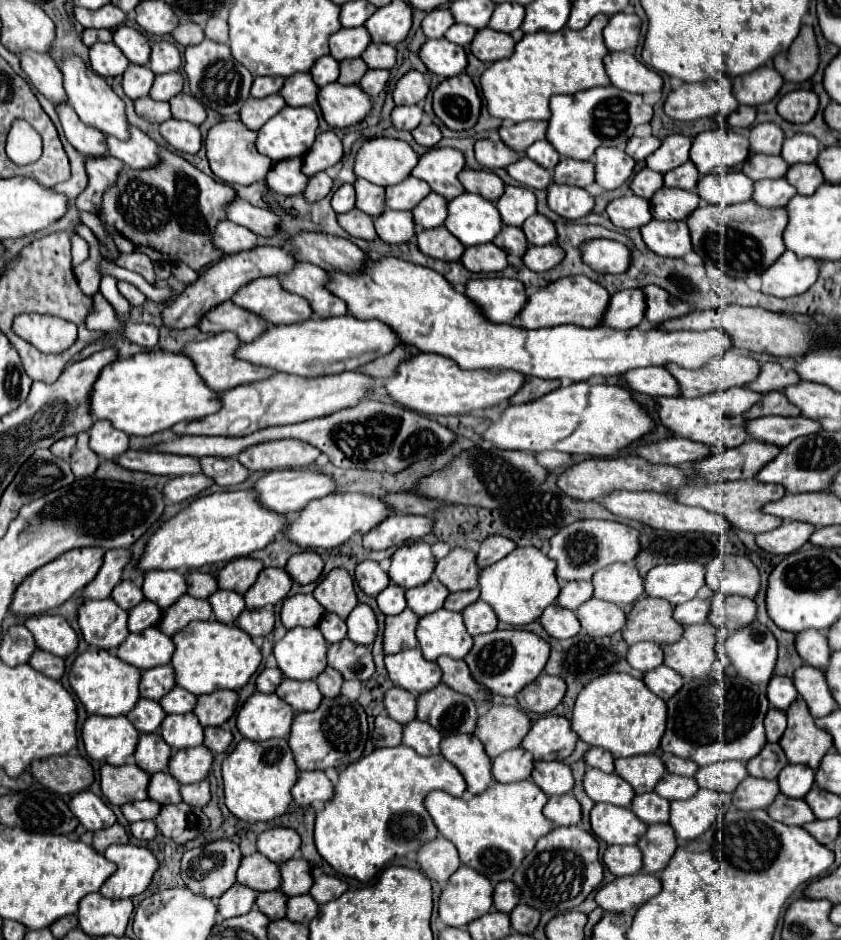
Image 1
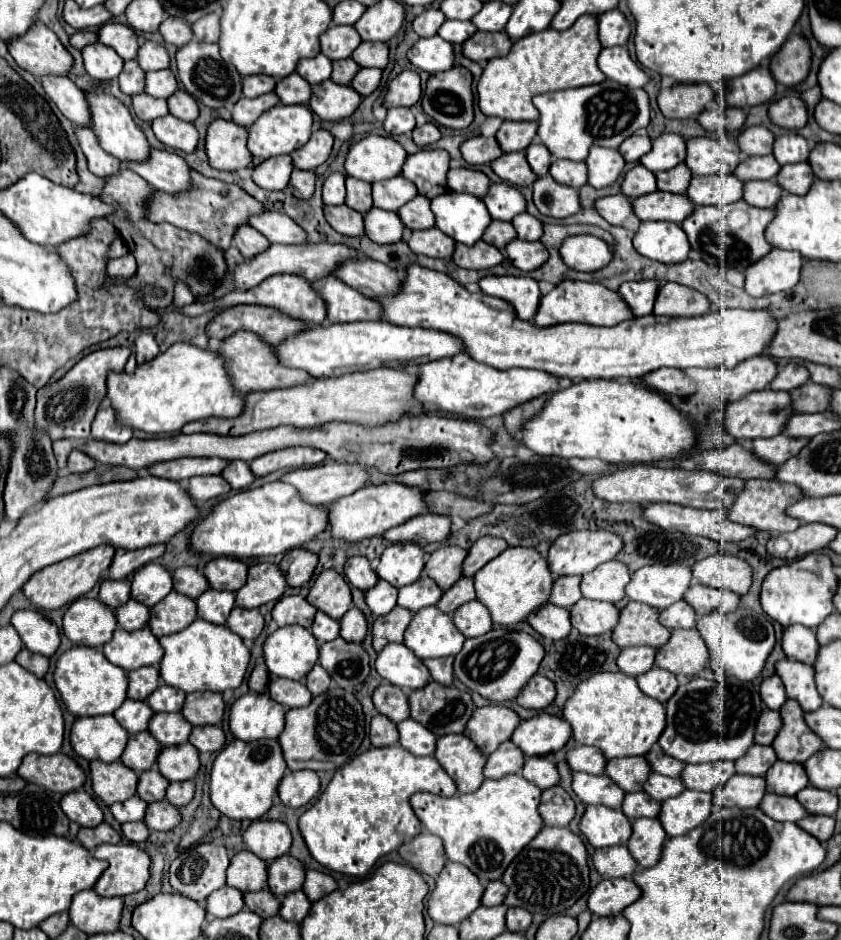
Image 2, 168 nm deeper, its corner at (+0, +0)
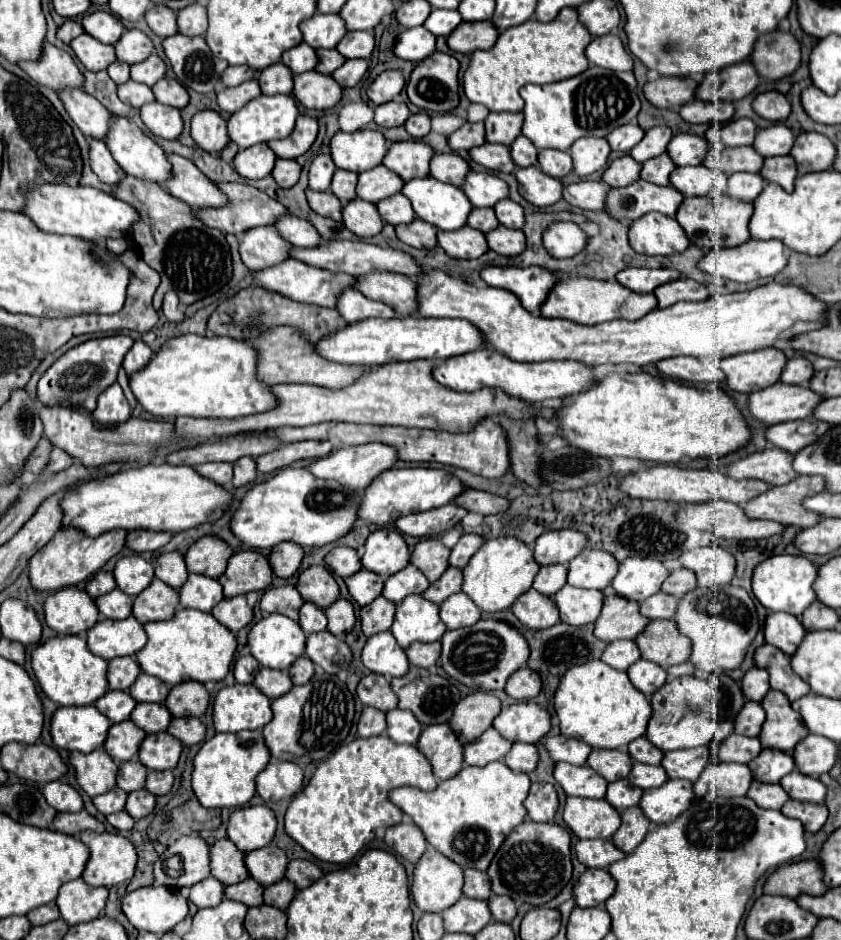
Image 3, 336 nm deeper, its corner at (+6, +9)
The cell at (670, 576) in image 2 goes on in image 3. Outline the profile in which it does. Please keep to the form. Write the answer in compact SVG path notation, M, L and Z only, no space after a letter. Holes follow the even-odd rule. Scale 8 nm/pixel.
M626 558L618 564L618 574L612 578L616 594L642 602L644 598L660 592L660 584L668 578L668 568L652 558Z

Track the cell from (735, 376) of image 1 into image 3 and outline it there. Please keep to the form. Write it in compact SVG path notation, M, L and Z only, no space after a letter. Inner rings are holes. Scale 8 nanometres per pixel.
M764 348L758 352L744 352L730 356L720 362L720 368L726 374L728 386L736 392L754 392L762 390L780 380L780 374L786 366L786 354L778 348Z

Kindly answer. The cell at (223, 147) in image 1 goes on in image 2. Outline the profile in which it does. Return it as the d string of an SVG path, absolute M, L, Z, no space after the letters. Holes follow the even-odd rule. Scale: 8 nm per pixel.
M216 119L208 127L206 153L210 167L220 171L238 171L252 165L252 153L246 147L248 129L234 121Z

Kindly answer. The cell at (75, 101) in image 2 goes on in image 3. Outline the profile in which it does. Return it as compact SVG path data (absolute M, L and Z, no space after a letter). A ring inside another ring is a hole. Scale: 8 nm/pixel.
M62 90L60 100L84 136L98 140L106 138L112 112L108 112L94 96L86 94L84 90Z

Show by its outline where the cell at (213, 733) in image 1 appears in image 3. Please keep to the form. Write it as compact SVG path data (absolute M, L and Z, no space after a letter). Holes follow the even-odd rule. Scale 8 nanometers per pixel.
M172 718L166 732L178 738L184 746L192 746L204 740L206 726L198 718Z

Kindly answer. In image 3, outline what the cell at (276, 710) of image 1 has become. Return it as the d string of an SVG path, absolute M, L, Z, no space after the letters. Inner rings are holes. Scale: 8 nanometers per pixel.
M252 684L224 686L212 704L216 732L242 732L264 728L272 720L270 700Z

